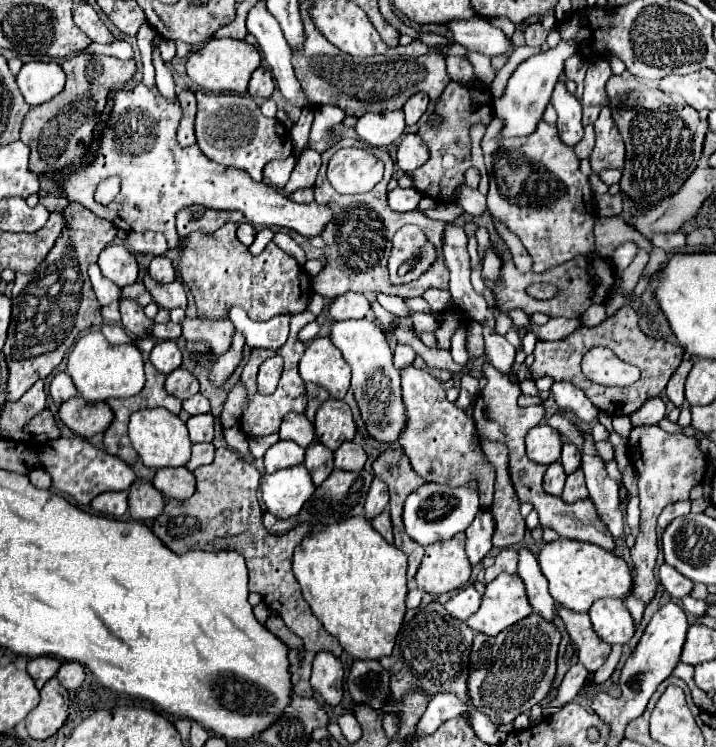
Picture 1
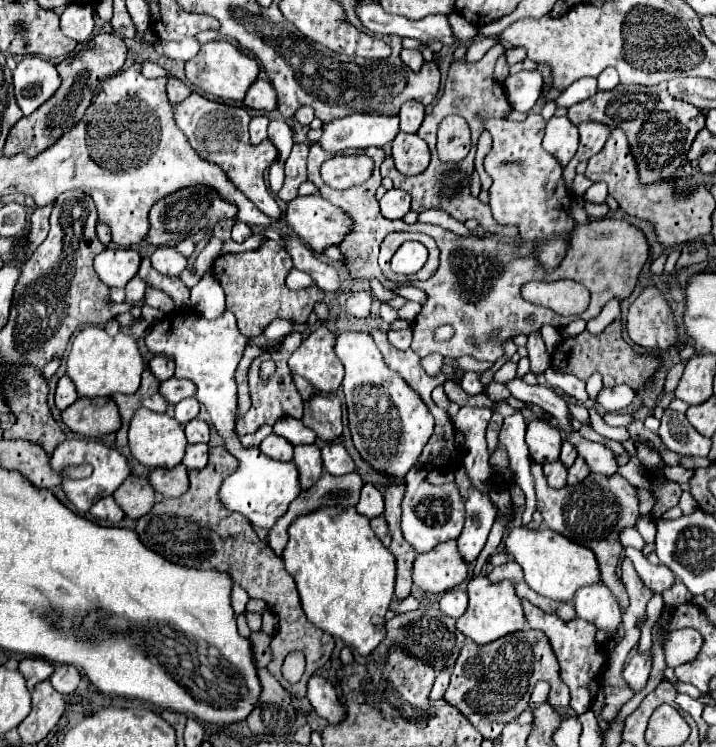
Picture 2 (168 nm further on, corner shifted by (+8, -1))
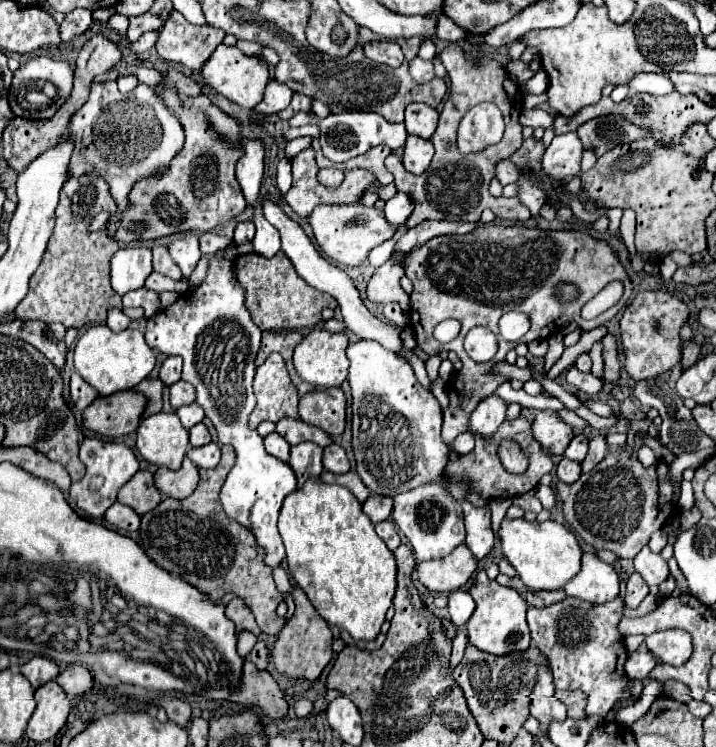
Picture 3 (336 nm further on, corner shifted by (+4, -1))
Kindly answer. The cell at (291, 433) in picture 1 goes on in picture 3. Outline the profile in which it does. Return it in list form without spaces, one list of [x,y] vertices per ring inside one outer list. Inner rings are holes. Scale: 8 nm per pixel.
[[[284,417],[276,423],[276,431],[290,443],[290,445],[298,445],[302,441],[312,441],[320,447],[326,447],[332,443],[332,437],[328,433],[324,433],[322,429],[318,427],[312,427],[300,419],[290,419],[290,417]]]

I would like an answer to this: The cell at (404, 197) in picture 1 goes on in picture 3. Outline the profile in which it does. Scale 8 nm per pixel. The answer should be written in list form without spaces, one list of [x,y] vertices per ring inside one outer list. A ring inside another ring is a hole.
[[[396,193],[392,199],[386,201],[386,207],[384,207],[384,213],[386,213],[386,219],[398,227],[402,223],[406,223],[406,219],[410,217],[414,209],[414,203],[412,199],[406,195],[406,193]]]

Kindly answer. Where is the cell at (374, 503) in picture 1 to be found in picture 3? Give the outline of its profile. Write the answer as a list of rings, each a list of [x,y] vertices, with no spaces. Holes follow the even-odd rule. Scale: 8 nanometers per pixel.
[[[370,495],[366,499],[366,503],[362,505],[364,513],[370,517],[370,521],[376,525],[384,519],[390,517],[390,511],[392,511],[392,499],[390,497],[384,497],[384,495]]]

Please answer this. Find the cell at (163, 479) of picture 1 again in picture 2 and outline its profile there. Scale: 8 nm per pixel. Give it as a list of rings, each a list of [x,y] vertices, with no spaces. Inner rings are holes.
[[[176,465],[174,469],[152,469],[148,475],[150,485],[162,497],[180,497],[188,489],[188,469],[184,465]]]

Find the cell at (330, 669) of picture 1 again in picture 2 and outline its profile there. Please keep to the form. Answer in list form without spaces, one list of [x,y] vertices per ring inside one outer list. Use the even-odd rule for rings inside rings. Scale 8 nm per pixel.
[[[312,675],[308,679],[308,701],[312,709],[324,717],[328,723],[342,723],[344,721],[344,709],[338,703],[338,695],[334,685],[322,677],[322,675]]]

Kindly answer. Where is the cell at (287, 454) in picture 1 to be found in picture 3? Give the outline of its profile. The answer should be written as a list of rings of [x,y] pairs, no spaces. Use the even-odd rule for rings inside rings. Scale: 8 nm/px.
[[[276,431],[270,433],[268,437],[264,437],[264,445],[266,445],[266,453],[268,455],[272,455],[272,457],[276,457],[280,461],[288,461],[290,445],[288,445],[288,441],[282,435],[278,435]]]

